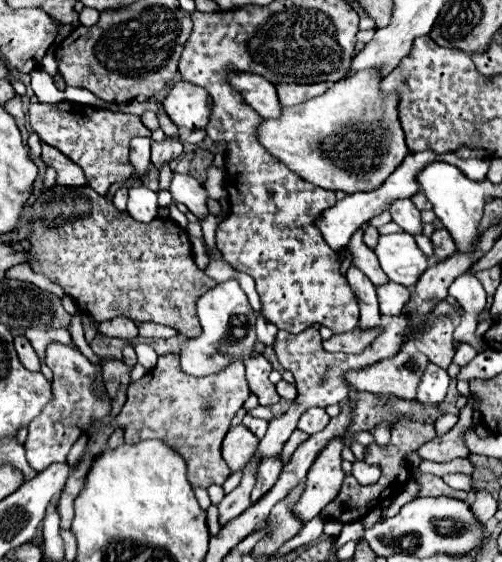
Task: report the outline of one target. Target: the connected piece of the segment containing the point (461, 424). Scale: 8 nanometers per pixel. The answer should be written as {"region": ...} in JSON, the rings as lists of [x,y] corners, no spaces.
{"region":[[[468,403],[460,411],[460,417],[458,417],[458,423],[454,425],[454,429],[448,431],[444,437],[434,437],[426,445],[422,445],[418,449],[418,455],[422,459],[436,461],[436,463],[446,463],[446,461],[452,461],[452,459],[458,459],[458,457],[468,457],[470,451],[464,443],[464,433],[468,429],[474,429],[474,427],[476,427],[476,423],[472,419],[472,409],[470,409],[470,403]]]}

